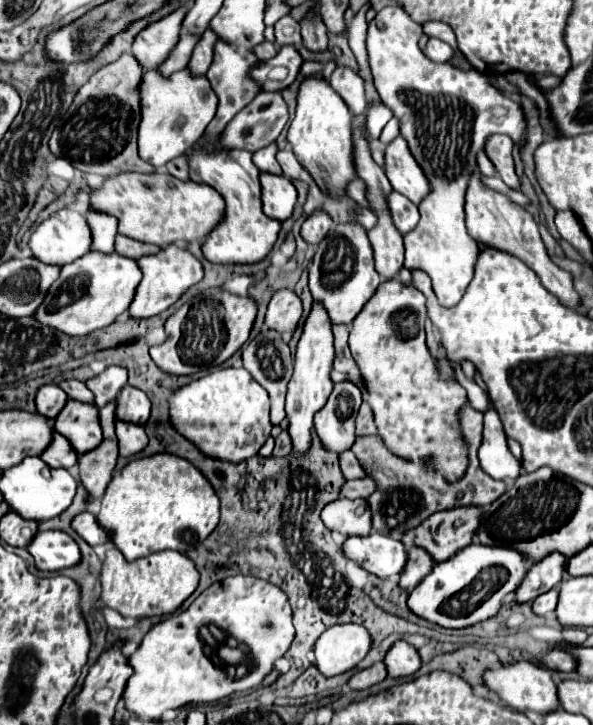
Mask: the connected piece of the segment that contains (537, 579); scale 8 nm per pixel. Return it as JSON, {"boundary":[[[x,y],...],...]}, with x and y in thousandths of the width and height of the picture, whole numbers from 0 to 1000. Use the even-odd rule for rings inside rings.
{"boundary":[[[927,764],[917,772],[904,775],[870,814],[874,830],[897,830],[904,822],[931,814],[951,794],[951,778],[954,767],[948,764]]]}

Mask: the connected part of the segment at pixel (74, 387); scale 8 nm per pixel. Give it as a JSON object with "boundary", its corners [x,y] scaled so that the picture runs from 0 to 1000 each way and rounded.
{"boundary":[[[105,524],[98,527],[98,532],[125,552],[135,552],[135,554],[155,554],[155,541],[142,532],[142,527],[135,524]]]}

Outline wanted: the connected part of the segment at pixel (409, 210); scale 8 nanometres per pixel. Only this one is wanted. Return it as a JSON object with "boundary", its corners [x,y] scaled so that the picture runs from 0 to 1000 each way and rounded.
{"boundary":[[[661,262],[651,270],[651,281],[654,281],[654,292],[661,298],[661,306],[664,306],[664,312],[668,312],[668,317],[675,323],[685,323],[695,314],[702,314],[705,301],[708,301],[705,298],[705,287],[688,273],[681,273],[678,268]]]}

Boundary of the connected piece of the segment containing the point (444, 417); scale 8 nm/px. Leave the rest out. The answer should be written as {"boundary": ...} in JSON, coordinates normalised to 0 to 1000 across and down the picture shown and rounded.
{"boundary":[[[675,386],[644,389],[627,414],[597,439],[590,455],[590,486],[607,508],[614,541],[631,568],[637,601],[654,621],[678,634],[702,637],[735,651],[752,665],[769,665],[789,646],[789,610],[776,593],[776,563],[789,554],[786,538],[769,524],[752,524],[739,513],[739,497],[725,488],[715,461],[718,411],[702,397],[685,397]]]}

